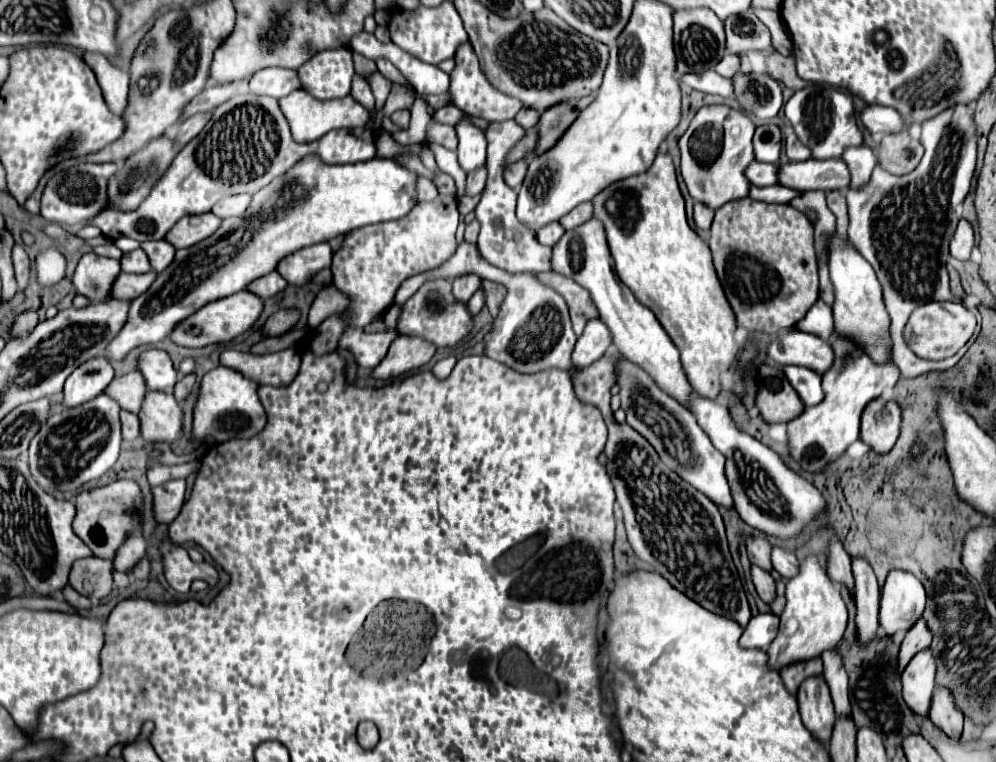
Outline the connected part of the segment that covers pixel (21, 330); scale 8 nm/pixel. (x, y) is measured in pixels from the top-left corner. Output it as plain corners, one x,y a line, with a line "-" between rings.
32,310
22,312
14,322
14,336
28,336
30,330
38,324
38,314

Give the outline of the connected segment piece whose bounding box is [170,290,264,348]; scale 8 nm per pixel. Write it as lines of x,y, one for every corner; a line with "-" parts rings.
242,290
228,298
220,298
216,302
210,302
208,306
200,308
196,314
192,314
190,318
186,318
184,322
180,322
176,326
170,340
180,346
190,346
190,348
202,348
208,344
230,342
236,336
240,336
242,332
246,332
260,318
262,310
264,310
264,300
258,298
256,294
252,294
250,290

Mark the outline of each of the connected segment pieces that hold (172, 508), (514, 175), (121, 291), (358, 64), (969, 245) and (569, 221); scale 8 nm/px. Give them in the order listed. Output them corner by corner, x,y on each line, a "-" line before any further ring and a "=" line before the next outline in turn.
170,480
170,482
154,488
152,492
154,492
156,520
160,524
170,524
178,516
182,504
184,504
186,480
=
518,160
518,162
510,164
510,166
506,168
506,172
504,172
506,184
508,184
510,188
518,190
520,184
522,184
522,180
524,180
524,176
526,176
526,168
528,168
528,164
526,164
524,160
=
150,270
146,274
120,274
114,282
112,288
112,298
116,300
134,300
136,296
140,296
144,290
148,290
148,286
152,286
152,282
156,280
156,272
=
354,54
354,70
356,70
356,74
362,76
362,78
368,78
370,74
378,72
376,62
372,62
372,60
368,60
368,58
364,60
364,56
360,56
360,54
=
960,220
950,242
950,254
958,260
968,260
974,246
976,246
976,240
974,240
972,226
966,220
=
584,202
580,206
576,206
572,212
568,212
564,218
560,218
560,224
564,226
564,230
574,230
576,226
588,222
592,218
592,204

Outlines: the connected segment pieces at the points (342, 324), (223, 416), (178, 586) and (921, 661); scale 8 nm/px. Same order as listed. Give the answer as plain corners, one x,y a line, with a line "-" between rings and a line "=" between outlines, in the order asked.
448,198
420,202
410,210
410,214
400,220
352,230
332,262
332,286
348,296
350,306
340,314
332,314
316,328
310,350
316,356
330,354
332,350
336,350
338,340
346,328
364,328
374,318
382,316
392,306
396,290
404,280
446,262
456,250
454,236
458,218
460,216
456,210
456,200
=
218,366
214,370
210,370
204,378
202,378
202,386
200,386
200,398
198,398
198,406
194,410
194,438
198,440
206,440
206,436
214,436
216,442
226,442
230,438
254,438
256,434
260,434
260,430
264,430
266,426
266,410
258,398
258,386
254,380
242,376
238,370
226,368
226,366
=
164,544
162,556
164,556
164,576
176,592
180,592
180,594
190,592
190,584
196,578
206,580
210,586
218,584
216,568
208,562
202,562
202,564
192,562
186,548
=
928,646
920,650
920,654
916,654
902,672
904,700
916,714
922,716
928,714
934,692
934,678
936,678
936,654

